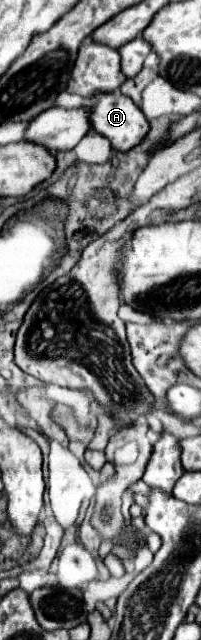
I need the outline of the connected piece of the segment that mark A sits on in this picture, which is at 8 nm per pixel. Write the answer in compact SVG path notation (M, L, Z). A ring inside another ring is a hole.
M95 92L93 100L89 122L99 134L109 138L115 150L127 152L145 138L149 122L129 96L121 92Z

